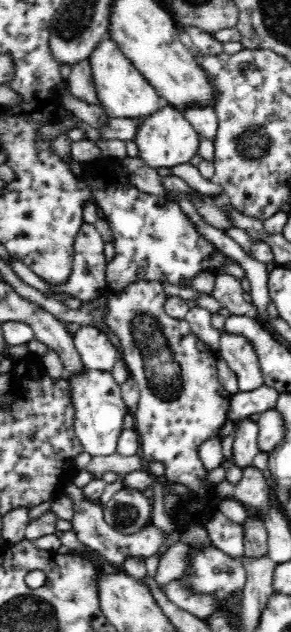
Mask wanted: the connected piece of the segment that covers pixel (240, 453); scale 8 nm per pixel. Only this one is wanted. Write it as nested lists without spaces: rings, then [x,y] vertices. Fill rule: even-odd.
[[[248,417],[238,423],[232,446],[232,459],[237,468],[244,470],[253,464],[254,457],[261,452],[258,446],[259,426],[256,422],[249,421]]]

